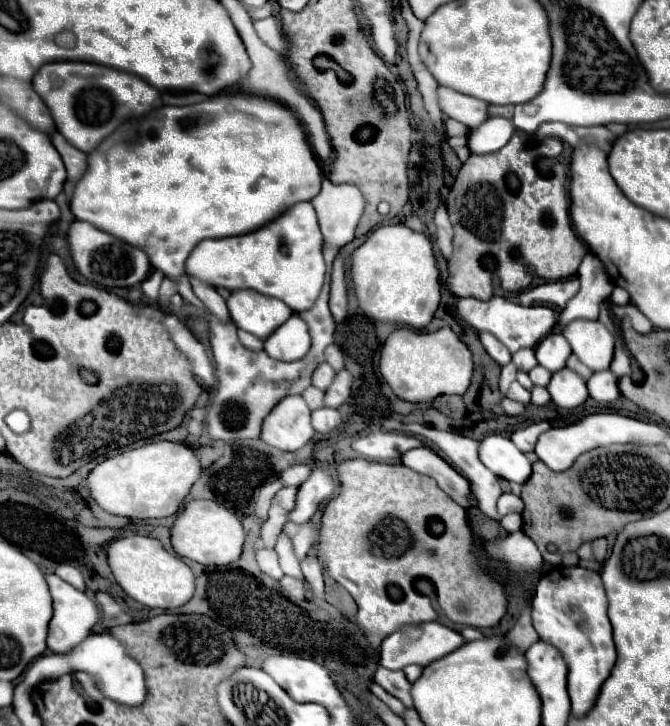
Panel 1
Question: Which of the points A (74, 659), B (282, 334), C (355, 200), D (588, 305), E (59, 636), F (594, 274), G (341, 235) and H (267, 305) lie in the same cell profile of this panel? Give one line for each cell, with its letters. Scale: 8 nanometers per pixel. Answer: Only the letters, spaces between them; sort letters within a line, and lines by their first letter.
A
B
C G
D F
E
H

